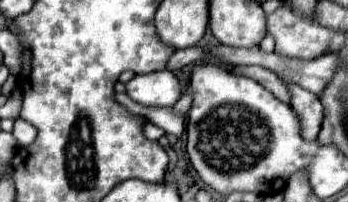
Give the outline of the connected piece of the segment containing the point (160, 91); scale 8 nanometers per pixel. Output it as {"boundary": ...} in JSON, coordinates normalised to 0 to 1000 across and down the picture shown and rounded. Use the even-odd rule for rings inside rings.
{"boundary":[[[460,347],[385,376],[362,416],[362,465],[408,525],[500,525],[517,485],[517,416],[489,347]]]}

